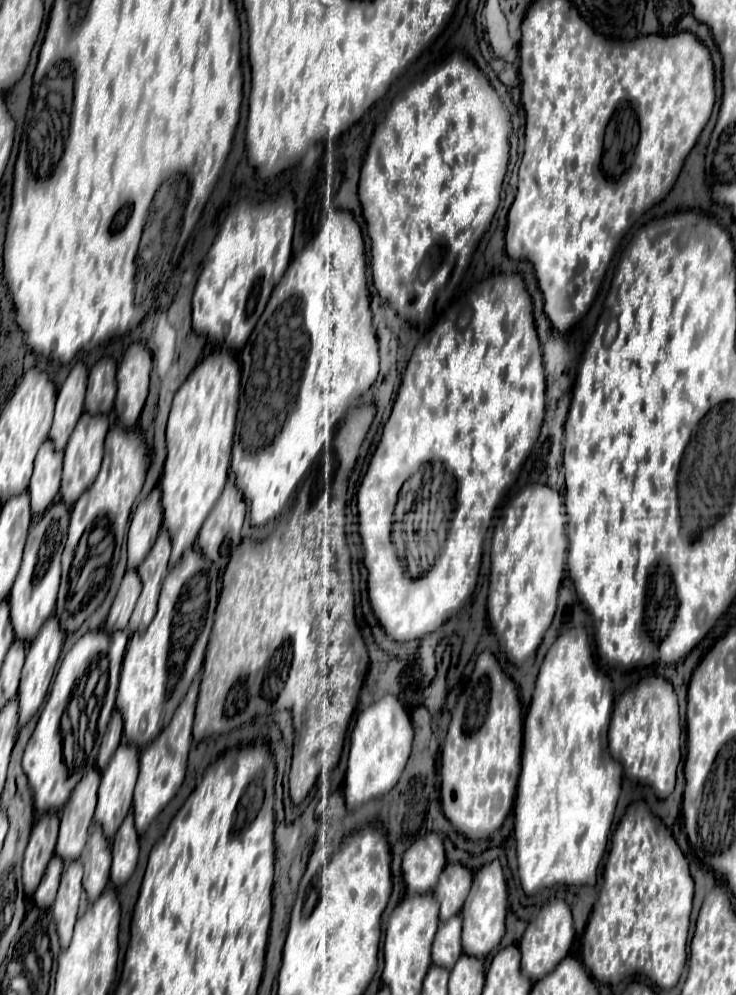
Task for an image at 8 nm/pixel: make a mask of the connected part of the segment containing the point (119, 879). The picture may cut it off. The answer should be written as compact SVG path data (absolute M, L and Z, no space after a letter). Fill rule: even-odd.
M133 811L125 817L125 823L121 823L115 839L113 839L113 865L111 865L111 883L115 887L123 885L137 865L139 845L137 845L137 831L133 825Z

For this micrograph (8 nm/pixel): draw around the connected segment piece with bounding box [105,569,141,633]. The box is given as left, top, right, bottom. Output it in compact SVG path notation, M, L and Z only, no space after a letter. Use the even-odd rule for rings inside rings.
M127 569L123 575L123 581L119 585L119 591L115 595L115 601L111 605L107 623L105 623L105 629L109 633L113 633L117 629L125 629L129 625L129 617L133 613L139 593L141 593L141 581L139 581L137 571Z

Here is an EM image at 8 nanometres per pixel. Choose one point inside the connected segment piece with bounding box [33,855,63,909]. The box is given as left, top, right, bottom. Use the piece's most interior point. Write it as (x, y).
(45, 893)

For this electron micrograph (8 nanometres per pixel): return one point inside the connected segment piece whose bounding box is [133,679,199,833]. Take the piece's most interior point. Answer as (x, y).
(162, 764)

